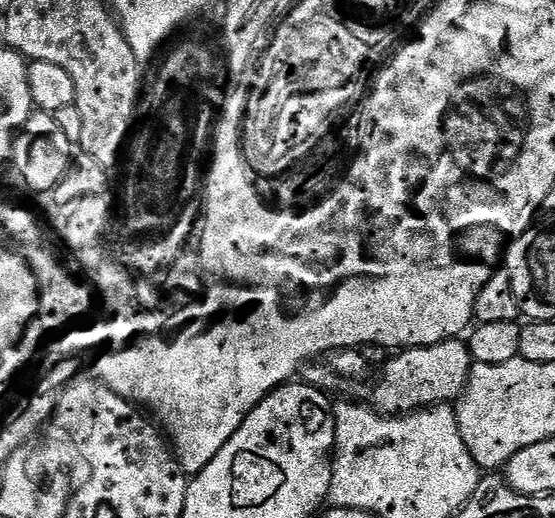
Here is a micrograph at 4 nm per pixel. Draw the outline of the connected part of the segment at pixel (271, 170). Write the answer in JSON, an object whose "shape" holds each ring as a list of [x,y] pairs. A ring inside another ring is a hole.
{"shape":[[[346,88],[308,98],[253,98],[256,104],[246,104],[240,133],[242,157],[251,166],[253,175],[269,178],[279,176],[282,168],[294,168],[308,154],[312,140],[321,135],[330,115],[334,116],[334,111],[360,96],[360,90]]]}

